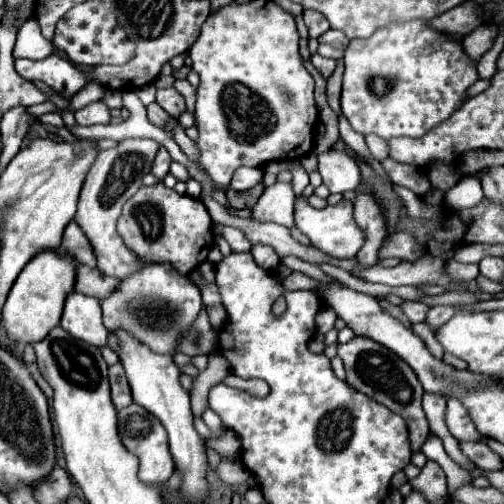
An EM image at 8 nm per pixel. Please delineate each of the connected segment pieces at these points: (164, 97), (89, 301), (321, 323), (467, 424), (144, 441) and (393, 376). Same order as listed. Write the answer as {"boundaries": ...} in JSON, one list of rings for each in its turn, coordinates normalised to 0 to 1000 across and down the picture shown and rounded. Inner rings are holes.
{"boundaries":[[[[345,175],[313,179],[313,183],[310,183],[310,198],[313,198],[313,206],[317,206],[341,234],[353,234],[353,230],[369,218],[365,194],[361,194]]],[[[139,579],[127,599],[119,647],[155,675],[167,675],[194,690],[210,687],[214,655],[202,643],[202,615],[194,591]]],[[[639,611],[627,627],[627,647],[635,663],[647,663],[655,651],[663,651],[663,635],[667,635],[667,619],[659,611]]],[[[893,790],[889,802],[885,802],[885,845],[889,845],[893,861],[905,873],[940,873],[940,877],[948,877],[956,869],[948,861],[944,845],[937,841],[937,833],[929,829],[921,806],[901,790]]],[[[258,802],[234,817],[234,861],[254,897],[266,897],[278,913],[274,948],[286,960],[325,960],[345,940],[345,913],[333,897],[333,865],[321,849],[317,833],[310,833],[298,817],[290,817],[274,802]]],[[[714,667],[694,675],[690,683],[675,683],[671,687],[671,706],[683,714],[687,742],[690,742],[687,758],[694,766],[702,766],[710,778],[734,786],[738,794],[762,802],[766,810],[774,810],[778,817],[794,821],[806,833],[817,893],[829,897],[837,877],[845,873],[845,865],[853,857],[853,845],[849,845],[845,821],[837,813],[837,782],[841,782],[841,774],[829,762],[829,750],[813,734],[813,726],[802,714],[794,714],[782,698],[762,690],[758,683],[750,683],[750,679],[734,675],[734,671],[714,671]]]]}

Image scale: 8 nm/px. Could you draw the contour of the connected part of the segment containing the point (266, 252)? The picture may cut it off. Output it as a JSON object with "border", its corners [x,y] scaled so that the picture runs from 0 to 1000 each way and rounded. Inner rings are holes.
{"border":[[[504,484],[496,500],[500,500],[508,524],[536,536],[536,540],[544,540],[552,532],[552,524],[556,524],[556,508],[544,500],[544,492],[536,492],[528,484]]]}

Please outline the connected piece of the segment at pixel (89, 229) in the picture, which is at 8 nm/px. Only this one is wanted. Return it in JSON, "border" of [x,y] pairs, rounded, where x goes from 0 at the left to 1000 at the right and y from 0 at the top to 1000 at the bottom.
{"border":[[[250,274],[234,282],[230,294],[222,298],[202,298],[179,333],[171,361],[163,369],[159,401],[155,401],[155,421],[147,437],[155,448],[167,456],[171,472],[183,484],[187,508],[190,508],[190,528],[198,540],[226,548],[226,552],[250,552],[274,532],[270,508],[246,488],[242,472],[230,460],[230,440],[242,421],[246,401],[270,385],[270,377],[282,369],[282,349],[298,341],[306,310],[313,302],[313,282],[306,278],[286,278],[286,274]]]}

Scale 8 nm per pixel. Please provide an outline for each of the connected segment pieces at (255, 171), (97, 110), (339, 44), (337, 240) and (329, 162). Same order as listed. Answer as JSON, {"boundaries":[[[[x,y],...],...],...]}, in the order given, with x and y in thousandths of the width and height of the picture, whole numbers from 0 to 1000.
{"boundaries":[[[[480,329],[480,333],[472,333],[464,341],[456,373],[476,377],[476,381],[480,377],[496,377],[496,373],[504,373],[504,365],[520,361],[520,349],[524,349],[520,333],[488,333],[488,329]]],[[[183,202],[183,206],[151,218],[147,230],[151,230],[151,246],[159,246],[159,250],[187,250],[187,246],[218,242],[218,218],[202,202]]],[[[651,60],[643,63],[635,75],[631,75],[635,91],[631,91],[631,107],[643,111],[643,115],[663,115],[663,119],[675,119],[683,99],[687,99],[687,87],[694,83],[687,75],[683,63],[675,60]]],[[[587,389],[583,437],[587,437],[587,448],[615,472],[615,480],[619,480],[623,492],[635,492],[639,500],[647,500],[647,504],[655,504],[663,512],[702,512],[706,500],[722,484],[722,464],[714,460],[714,452],[702,440],[698,405],[690,397],[679,397],[667,409],[647,409],[639,417],[631,417],[631,413],[619,413],[595,389]]],[[[651,298],[631,310],[631,337],[659,385],[698,381],[714,369],[714,333],[683,298]]]]}

